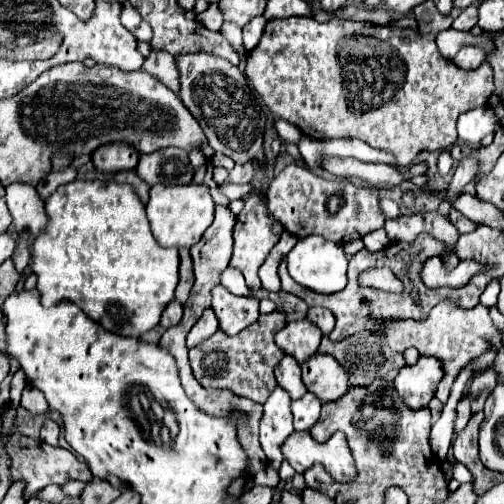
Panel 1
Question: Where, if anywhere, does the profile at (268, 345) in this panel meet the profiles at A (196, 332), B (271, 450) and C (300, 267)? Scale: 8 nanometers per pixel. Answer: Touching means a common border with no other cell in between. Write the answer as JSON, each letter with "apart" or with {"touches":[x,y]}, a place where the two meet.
{"A":{"touches":[204,341]},"B":{"touches":[270,394]},"C":"apart"}

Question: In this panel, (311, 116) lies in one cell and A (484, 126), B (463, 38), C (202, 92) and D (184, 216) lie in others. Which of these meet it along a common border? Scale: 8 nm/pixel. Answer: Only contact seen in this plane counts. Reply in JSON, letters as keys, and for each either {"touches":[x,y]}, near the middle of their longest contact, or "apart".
{"A":{"touches":[463,113]},"B":{"touches":[439,51]},"C":{"touches":[248,82]},"D":"apart"}

